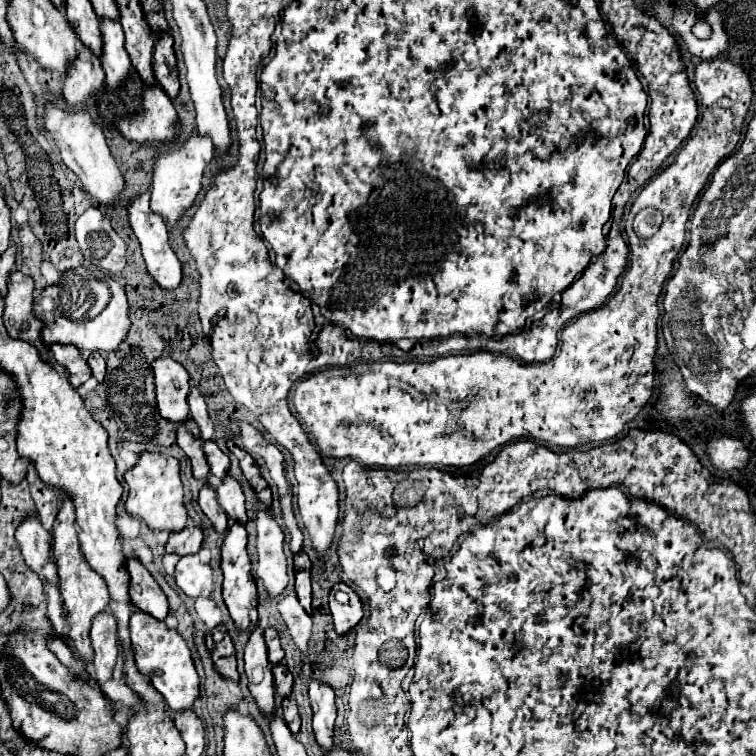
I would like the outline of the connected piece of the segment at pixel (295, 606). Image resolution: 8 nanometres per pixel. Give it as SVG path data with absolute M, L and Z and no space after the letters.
M294 593L286 595L280 603L278 603L278 611L282 615L282 619L288 625L288 631L294 639L294 643L300 647L300 651L308 649L308 639L310 639L310 631L312 631L312 619L310 615L304 611L304 607L300 605L298 597Z

